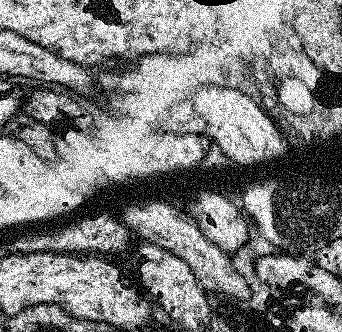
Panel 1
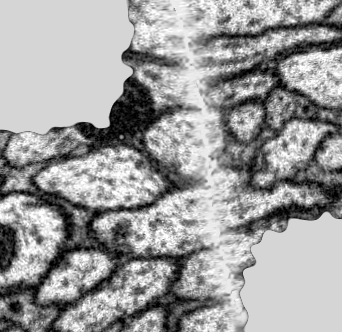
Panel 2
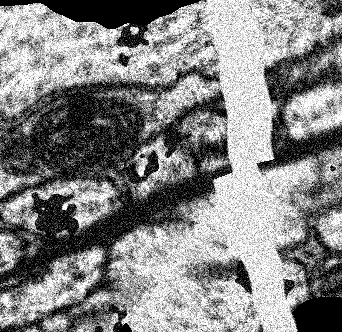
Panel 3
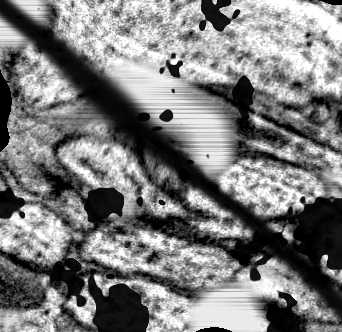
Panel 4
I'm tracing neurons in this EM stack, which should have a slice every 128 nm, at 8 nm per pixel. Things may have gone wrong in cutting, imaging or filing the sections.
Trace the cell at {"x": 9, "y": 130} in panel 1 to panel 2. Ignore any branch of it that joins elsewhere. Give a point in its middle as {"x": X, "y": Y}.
{"x": 281, "y": 107}

